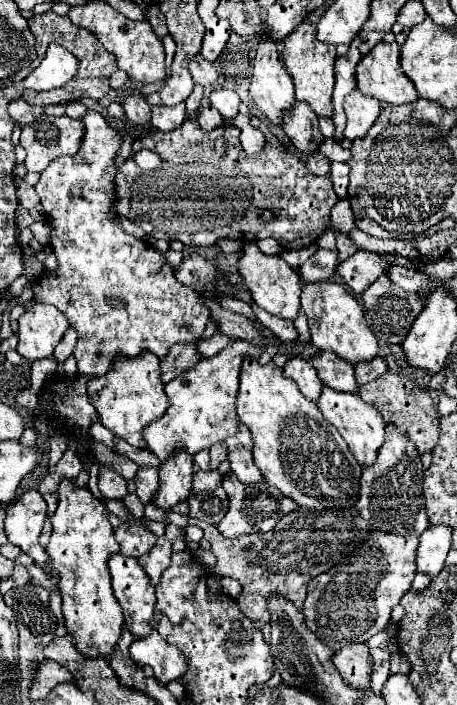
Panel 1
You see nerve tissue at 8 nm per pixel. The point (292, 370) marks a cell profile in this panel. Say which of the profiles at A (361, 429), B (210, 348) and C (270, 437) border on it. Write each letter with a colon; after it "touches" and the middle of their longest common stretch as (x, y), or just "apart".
A: touches (320, 394)
B: apart
C: touches (298, 386)

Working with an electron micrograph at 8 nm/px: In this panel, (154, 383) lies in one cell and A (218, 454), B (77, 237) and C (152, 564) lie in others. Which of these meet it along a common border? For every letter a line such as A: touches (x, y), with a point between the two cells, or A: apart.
A: apart
B: touches (128, 358)
C: apart

